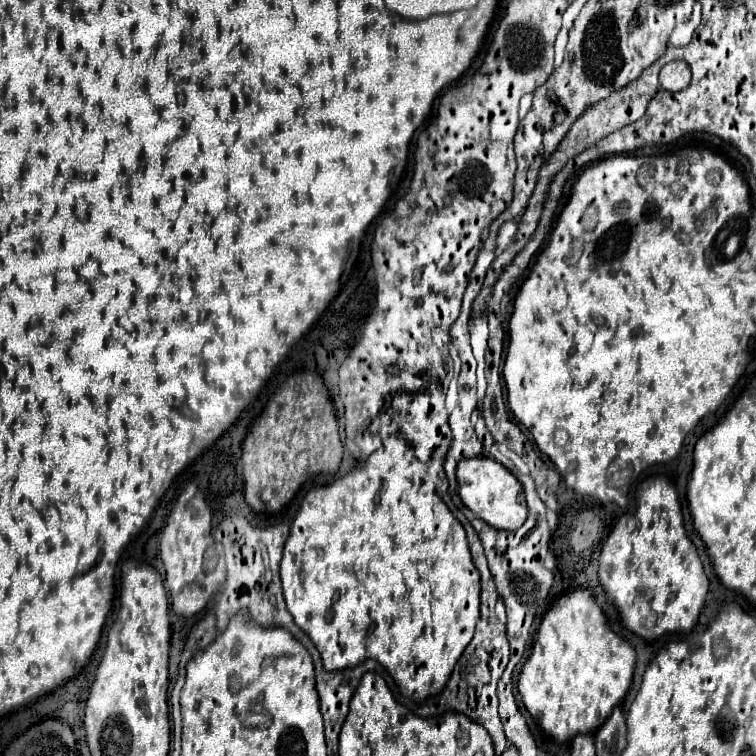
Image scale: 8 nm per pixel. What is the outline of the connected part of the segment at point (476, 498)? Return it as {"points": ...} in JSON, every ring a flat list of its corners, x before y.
{"points":[[482,455,464,459,458,463,456,481,458,481,458,493,460,493,462,503,490,527,500,529,500,531,514,531,526,521,528,509,526,509,526,499,524,499,524,487,500,463]]}

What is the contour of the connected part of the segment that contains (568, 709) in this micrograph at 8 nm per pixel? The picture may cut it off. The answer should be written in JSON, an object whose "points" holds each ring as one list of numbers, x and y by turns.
{"points":[[576,587,558,597,542,615,528,661,522,667,518,691,528,713,556,741,570,741,578,733,594,733,624,699,632,683,636,651,616,635,596,595]]}

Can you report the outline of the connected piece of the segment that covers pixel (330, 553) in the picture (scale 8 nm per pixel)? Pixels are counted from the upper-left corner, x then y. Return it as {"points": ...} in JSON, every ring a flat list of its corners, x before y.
{"points":[[402,433,388,435,384,439,384,451,372,453,362,465,354,467,344,477,322,485,320,489,310,489,306,497,300,503,300,509,294,517,294,523,290,527,290,535,284,545,282,563,280,563,280,579,282,579,282,591,288,605,290,615,294,617,294,623,312,639,316,649,320,651,322,663,326,671,336,671,344,667,354,667,364,659,376,659,380,665,392,675,392,679,398,683,400,693,406,697,412,697,416,701,422,701,428,695,440,693,442,687,448,683,448,675,452,673,458,657,470,643,476,627,476,619,480,615,478,611,478,595,480,595,480,577,472,563,466,531,460,525,460,521,450,513,450,509,444,505,440,495,436,493,434,483,430,477,426,477,420,471,420,459,414,455,412,445,406,443]]}

